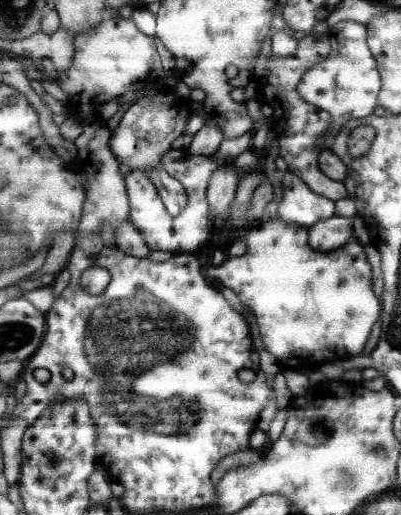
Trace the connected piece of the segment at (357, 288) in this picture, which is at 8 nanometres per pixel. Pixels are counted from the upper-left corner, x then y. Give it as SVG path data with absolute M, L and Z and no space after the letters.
M269 220L250 230L245 241L245 255L227 257L221 265L207 267L206 279L218 279L253 311L261 341L283 368L311 365L311 369L319 369L317 363L322 367L343 355L359 355L365 349L373 325L381 318L382 305L371 289L365 247L357 243L354 234L345 246L338 247L339 251L319 253L307 263L301 261L298 224Z

